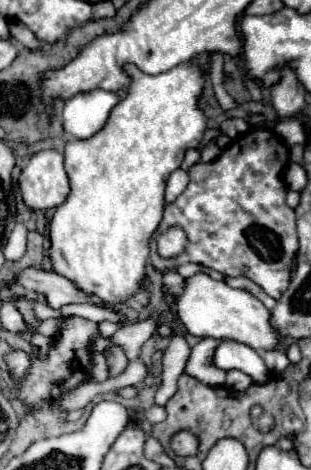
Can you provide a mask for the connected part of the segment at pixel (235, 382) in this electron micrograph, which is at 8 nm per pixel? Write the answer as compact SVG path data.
M230 370L226 372L226 386L232 390L246 390L252 384L252 378L246 376L244 372L238 370Z

